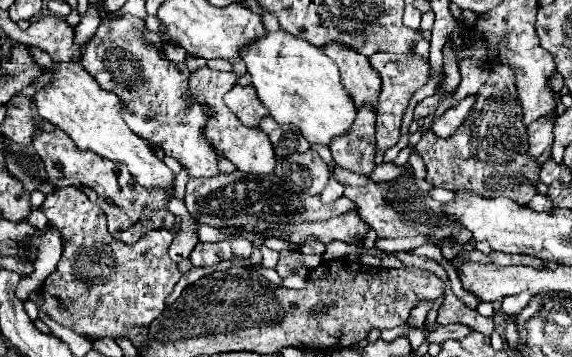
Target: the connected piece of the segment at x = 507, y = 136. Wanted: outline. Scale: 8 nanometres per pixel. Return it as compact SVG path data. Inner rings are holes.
M495 64L489 72L487 82L477 92L477 102L465 122L459 126L459 130L451 138L439 138L433 136L433 132L425 132L419 144L415 146L417 154L423 158L427 166L427 182L439 188L447 188L453 192L459 192L465 188L467 192L477 192L479 196L509 196L513 202L525 206L531 202L531 198L537 194L537 182L541 164L529 156L527 152L527 126L523 124L523 108L517 98L517 86L515 86L515 72L509 68L509 64ZM489 88L507 88L503 92L489 92Z

